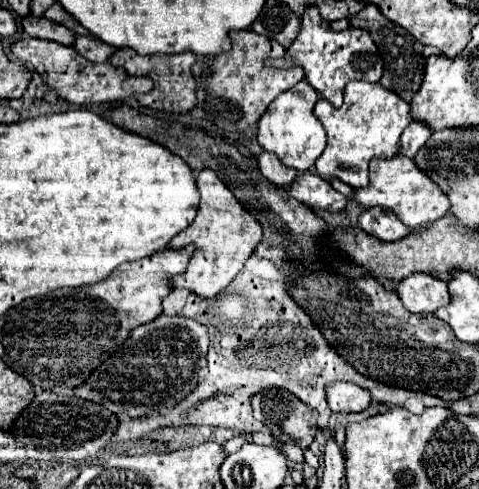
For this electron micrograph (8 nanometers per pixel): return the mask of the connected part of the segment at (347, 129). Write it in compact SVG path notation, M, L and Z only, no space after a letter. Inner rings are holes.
M349 81L345 87L345 101L339 109L335 109L329 101L319 99L315 115L327 131L327 147L315 161L315 169L321 177L337 177L351 187L367 185L367 165L373 157L391 159L399 155L399 137L413 121L409 103L379 83L367 81Z

